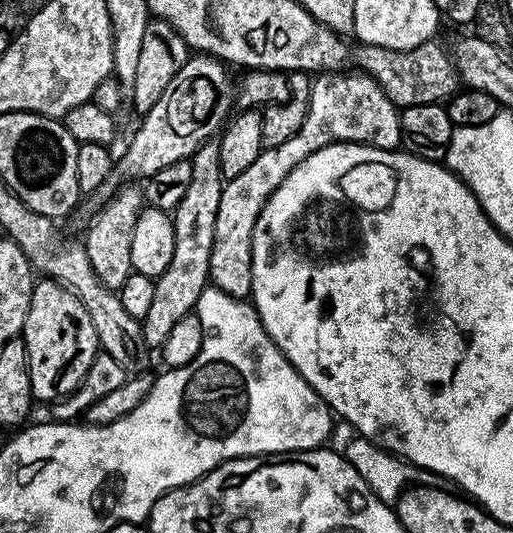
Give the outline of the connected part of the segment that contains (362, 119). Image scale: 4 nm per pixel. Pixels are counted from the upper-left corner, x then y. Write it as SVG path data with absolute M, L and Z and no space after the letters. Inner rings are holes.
M323 71L312 80L309 107L301 131L281 147L264 149L253 159L249 171L230 178L221 191L221 204L217 207L217 224L213 226L213 249L209 255L209 281L225 295L240 299L250 298L253 287L253 227L265 203L281 187L281 183L309 155L321 147L351 141L355 145L372 145L378 149L400 148L401 109L385 95L385 91L368 73L362 71Z

